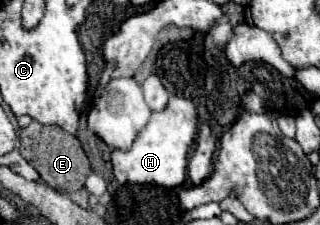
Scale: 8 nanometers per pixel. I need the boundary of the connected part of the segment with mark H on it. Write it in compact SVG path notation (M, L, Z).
M171 96L169 104L161 112L153 112L149 124L137 134L133 146L125 152L113 150L111 164L119 184L157 184L165 188L181 186L187 178L187 156L197 136L197 110L191 100L183 96Z

